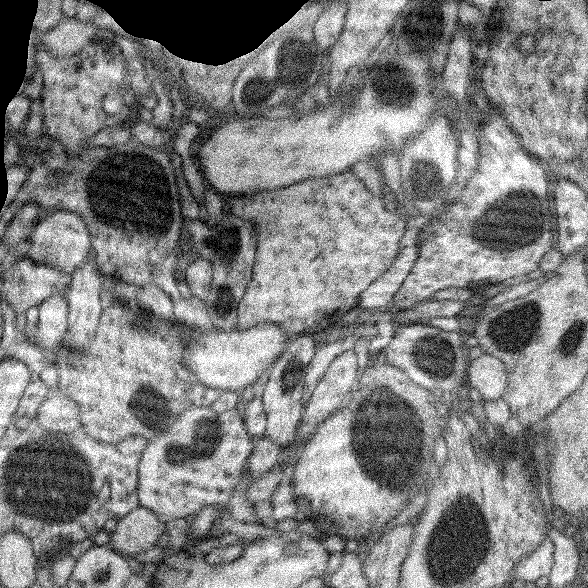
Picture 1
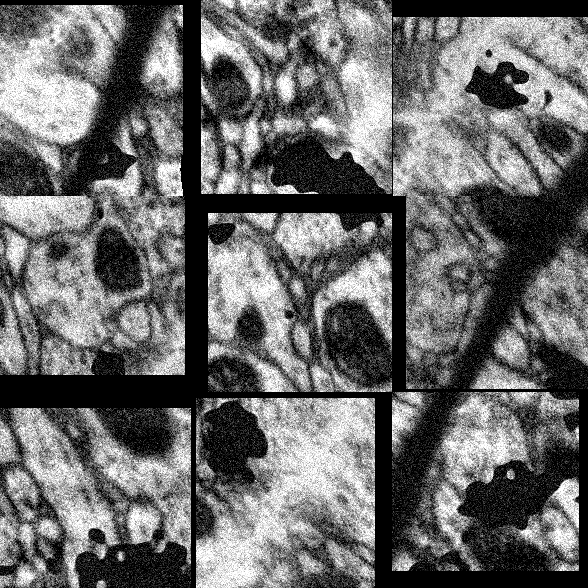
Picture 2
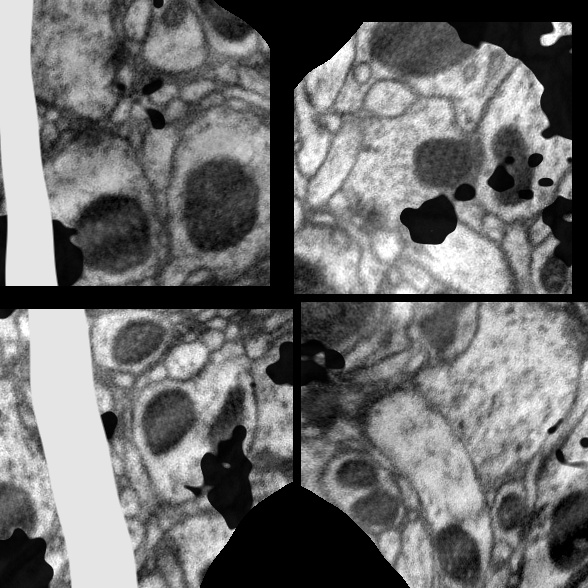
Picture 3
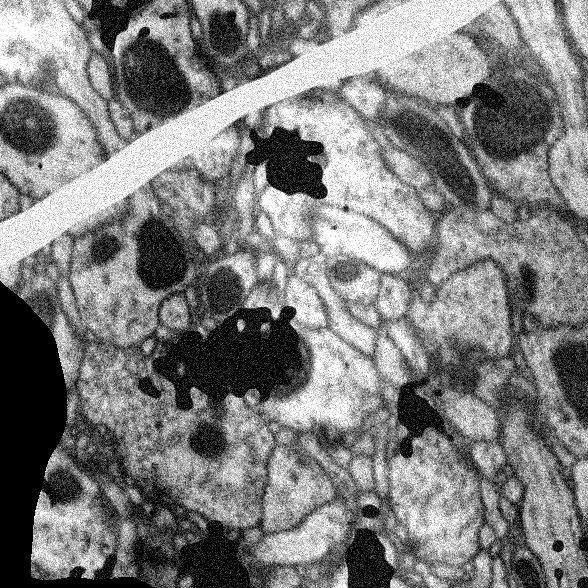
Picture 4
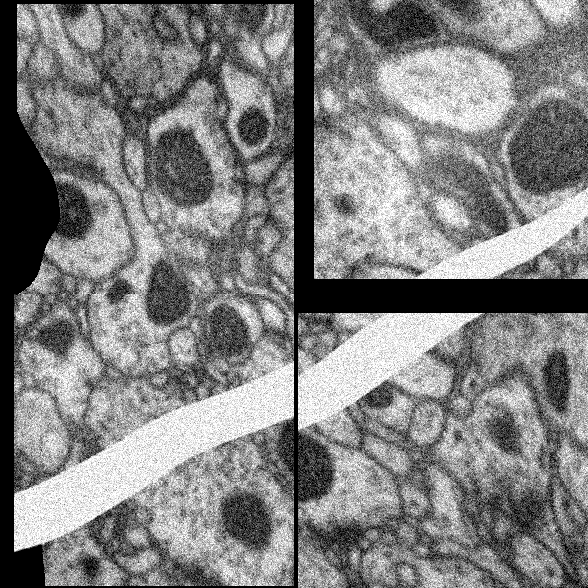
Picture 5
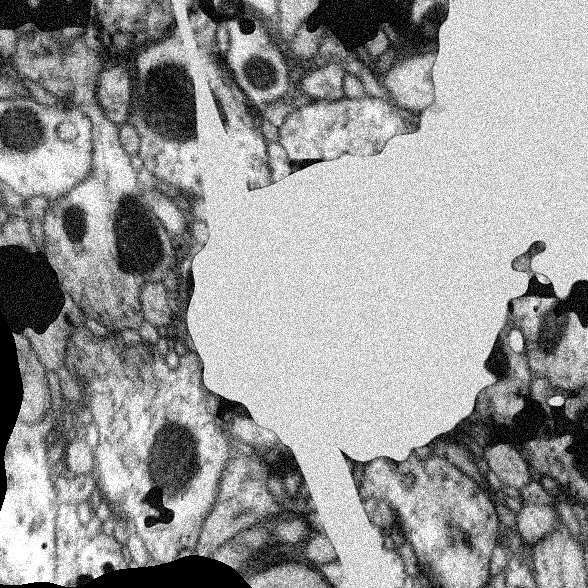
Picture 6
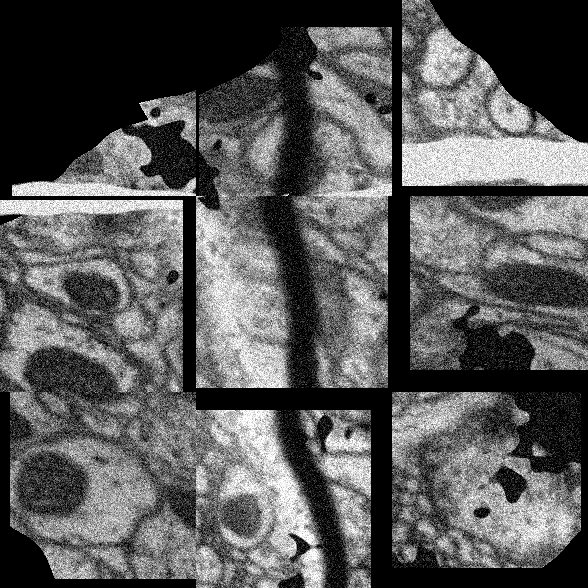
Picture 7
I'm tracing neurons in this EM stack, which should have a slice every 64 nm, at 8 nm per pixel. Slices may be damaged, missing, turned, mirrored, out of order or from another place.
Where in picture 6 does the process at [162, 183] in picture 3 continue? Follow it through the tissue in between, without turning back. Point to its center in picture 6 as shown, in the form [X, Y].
[241, 505]

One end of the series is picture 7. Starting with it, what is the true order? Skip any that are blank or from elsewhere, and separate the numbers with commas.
7, 2, 4, 5, 6, 1, 3

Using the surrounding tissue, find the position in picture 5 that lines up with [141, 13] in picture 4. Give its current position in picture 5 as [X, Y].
[175, 100]

